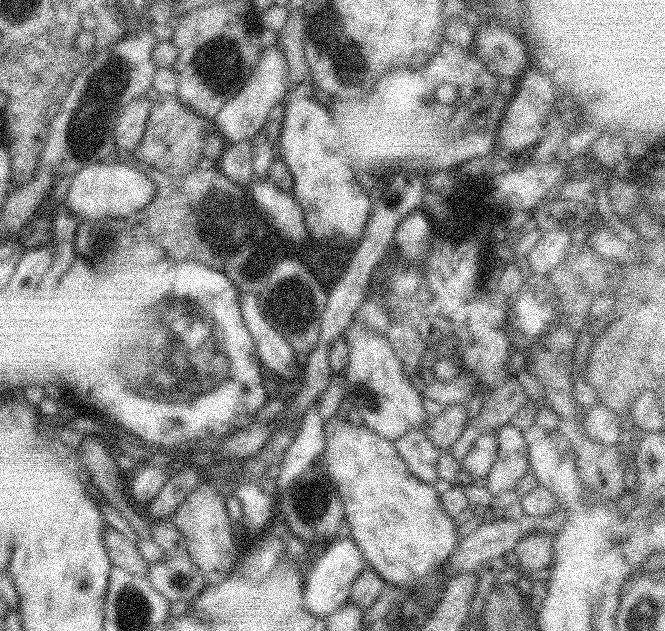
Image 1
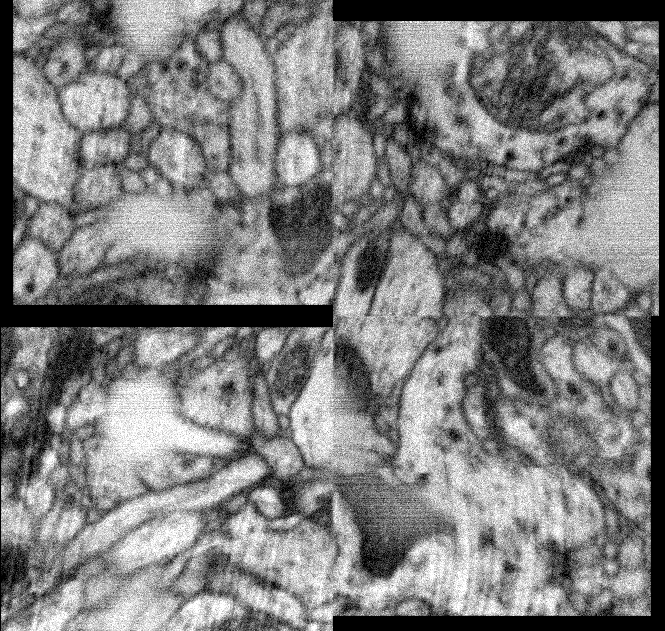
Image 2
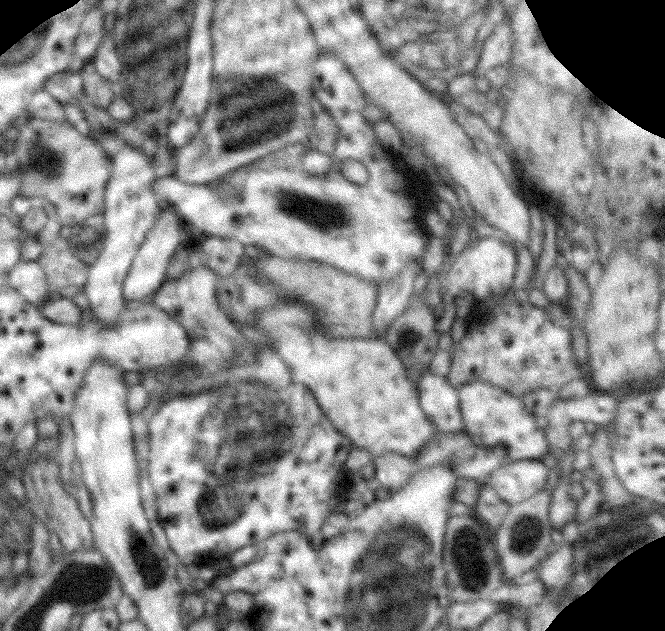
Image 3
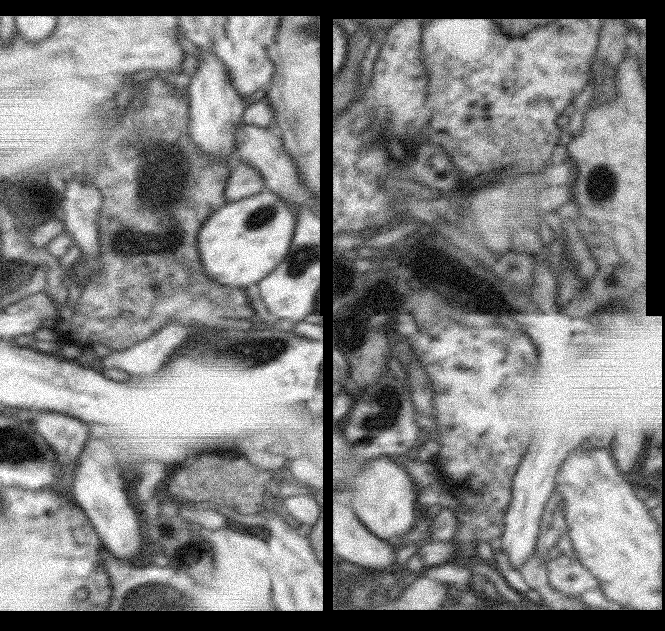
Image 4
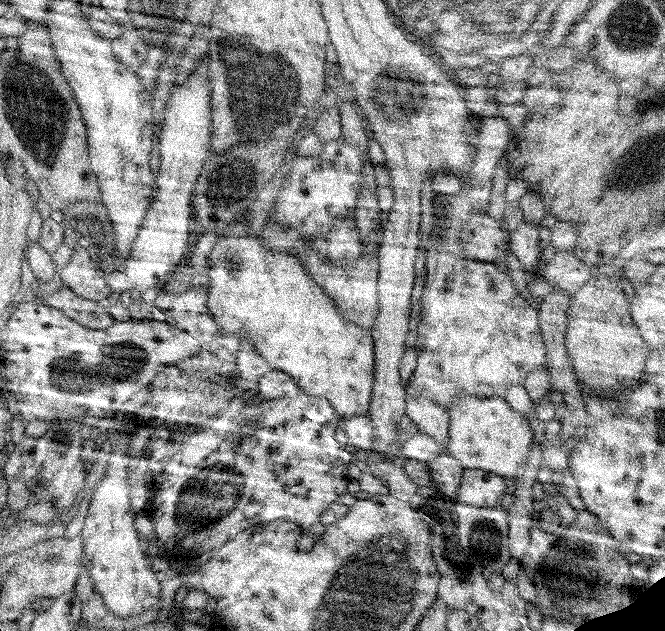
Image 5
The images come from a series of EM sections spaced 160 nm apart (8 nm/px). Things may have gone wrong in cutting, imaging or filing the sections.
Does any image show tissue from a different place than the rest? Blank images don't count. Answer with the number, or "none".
4

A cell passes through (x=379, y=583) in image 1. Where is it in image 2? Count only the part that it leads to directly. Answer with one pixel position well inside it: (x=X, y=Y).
(x=53, y=224)

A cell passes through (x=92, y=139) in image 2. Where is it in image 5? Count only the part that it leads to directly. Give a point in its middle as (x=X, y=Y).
(x=300, y=626)

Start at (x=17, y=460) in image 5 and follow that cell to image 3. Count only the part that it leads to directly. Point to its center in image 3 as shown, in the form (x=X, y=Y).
(x=48, y=498)

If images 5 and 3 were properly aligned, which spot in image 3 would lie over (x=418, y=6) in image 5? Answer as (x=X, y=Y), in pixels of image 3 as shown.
(x=399, y=24)

